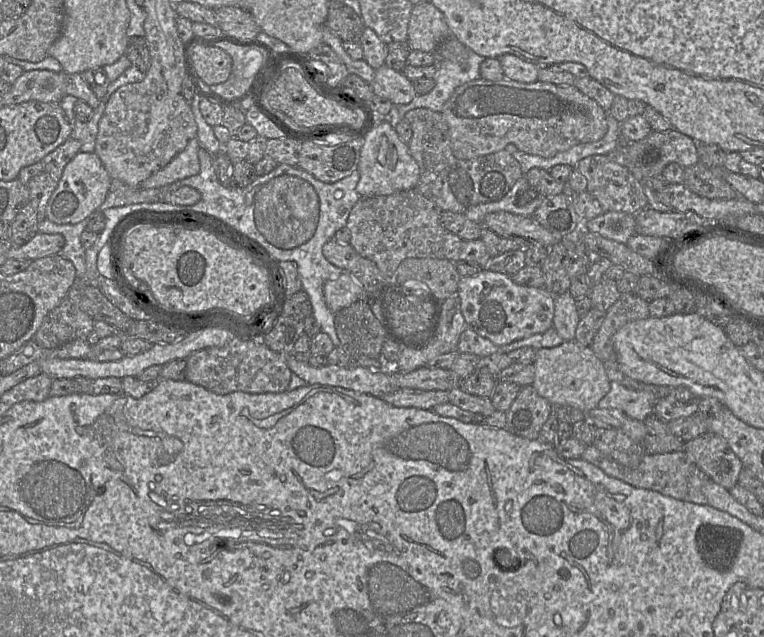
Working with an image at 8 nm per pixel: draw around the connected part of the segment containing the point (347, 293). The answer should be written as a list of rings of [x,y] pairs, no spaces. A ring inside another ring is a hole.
[[[342,272],[337,279],[325,282],[323,296],[328,309],[335,314],[357,300],[364,300],[364,290],[349,272]]]

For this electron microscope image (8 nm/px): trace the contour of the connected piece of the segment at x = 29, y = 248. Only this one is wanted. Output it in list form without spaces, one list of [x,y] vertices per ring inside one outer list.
[[[37,232],[28,242],[21,246],[10,246],[7,259],[35,260],[59,254],[65,244],[61,234]]]

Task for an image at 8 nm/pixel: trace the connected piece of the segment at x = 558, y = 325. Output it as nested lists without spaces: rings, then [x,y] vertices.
[[[569,291],[554,296],[553,328],[564,341],[575,340],[580,318],[576,310],[576,300]]]

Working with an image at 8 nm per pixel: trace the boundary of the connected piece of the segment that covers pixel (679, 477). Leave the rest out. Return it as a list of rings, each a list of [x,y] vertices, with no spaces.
[[[587,446],[581,459],[599,467],[605,474],[617,478],[637,488],[657,491],[665,496],[695,504],[707,504],[702,486],[710,477],[707,476],[684,450],[662,454],[645,454],[640,465],[629,469],[613,459],[603,455],[595,446]]]

